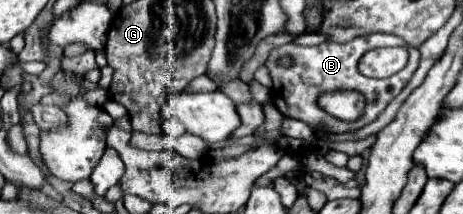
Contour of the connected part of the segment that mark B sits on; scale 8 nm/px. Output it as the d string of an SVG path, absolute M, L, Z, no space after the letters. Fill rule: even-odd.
M377 33L377 35L363 35L361 39L351 39L349 43L321 43L321 45L315 45L315 47L303 47L303 45L295 45L295 43L287 43L287 45L281 45L281 47L275 47L267 61L265 61L265 67L269 69L269 75L271 75L271 81L273 81L273 87L271 87L271 103L285 115L285 117L291 117L291 119L299 119L299 121L305 121L313 131L323 127L327 133L345 133L345 131L355 131L355 129L361 129L365 127L367 123L375 121L379 117L379 113L403 91L403 87L409 83L411 75L415 73L417 65L419 65L419 51L409 47L409 63L405 69L401 69L399 73L395 73L393 77L389 79L369 79L365 75L359 73L357 69L357 63L359 59L371 51L371 49L377 49L377 47L383 47L383 45L377 45L381 41L383 35ZM281 55L291 55L295 65L291 67L279 67L277 65L277 59ZM333 89L355 89L359 93L365 95L367 99L367 107L365 107L365 115L355 121L355 123L345 123L345 121L339 121L331 115L327 115L323 109L319 109L317 105L317 97L319 93L323 91L333 91Z

